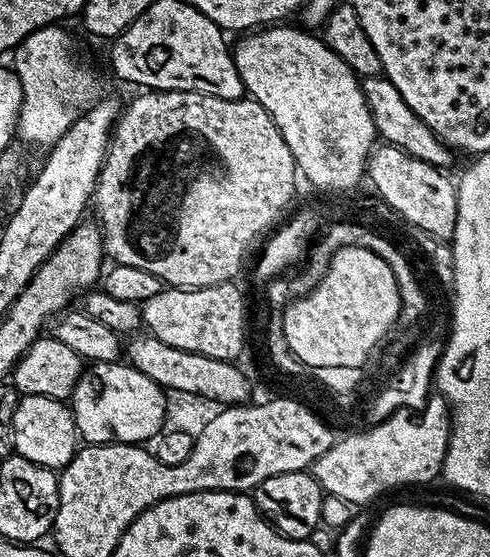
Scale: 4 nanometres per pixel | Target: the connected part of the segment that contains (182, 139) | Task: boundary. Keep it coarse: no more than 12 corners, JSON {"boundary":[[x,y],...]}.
{"boundary":[[145,90],[93,190],[110,261],[234,279],[297,188],[252,98]]}

